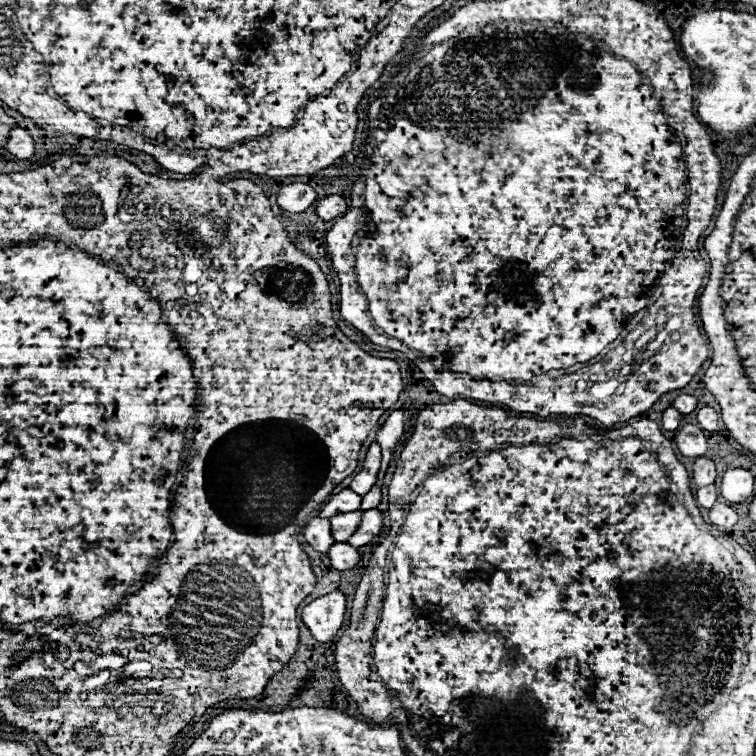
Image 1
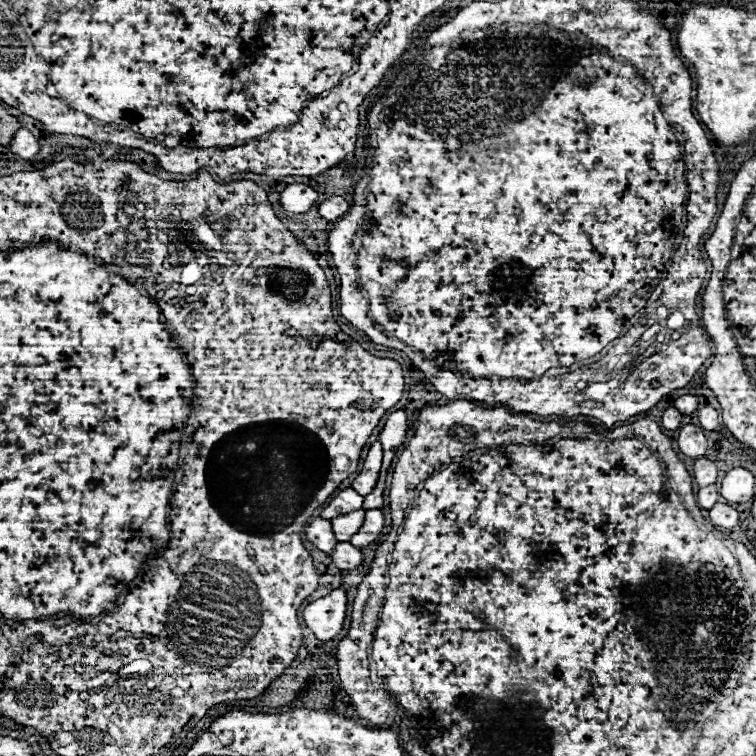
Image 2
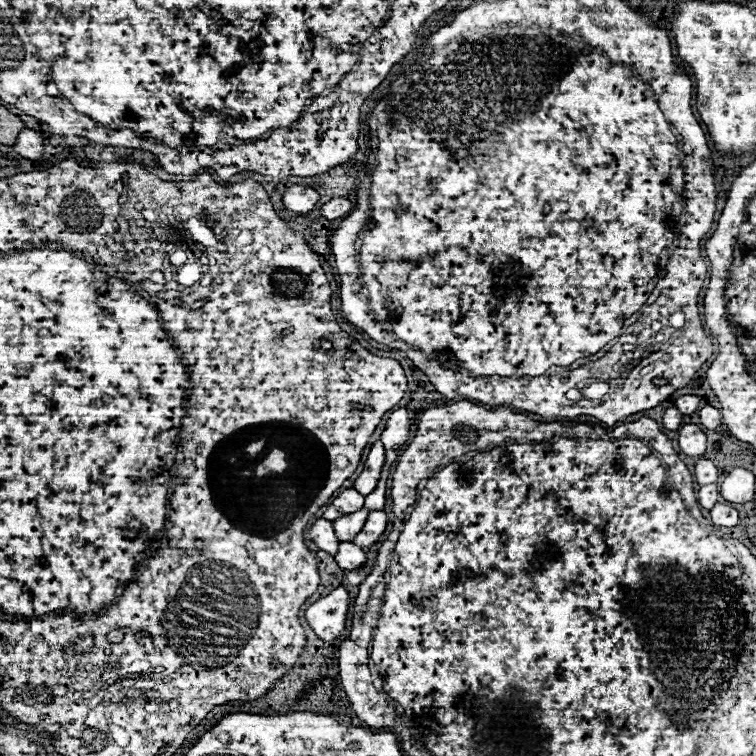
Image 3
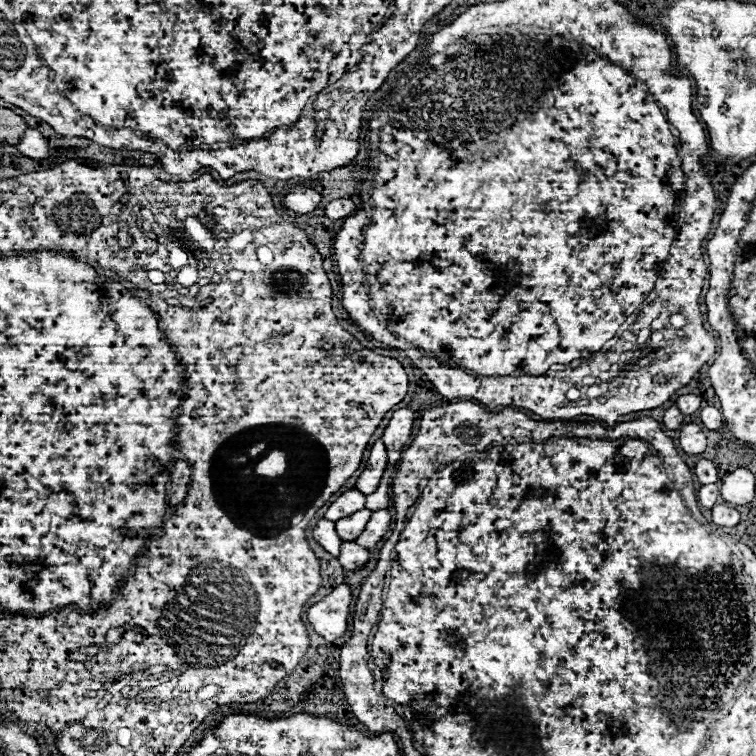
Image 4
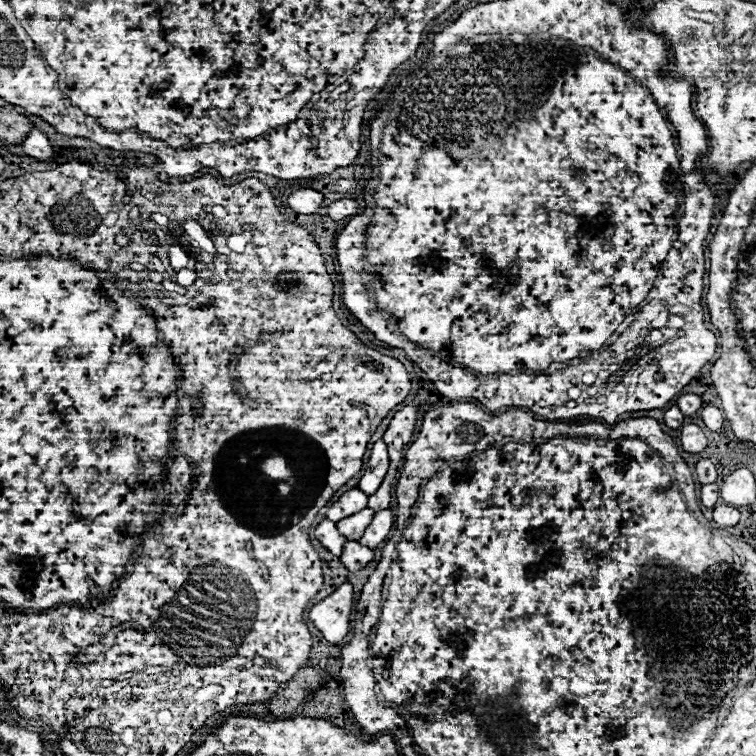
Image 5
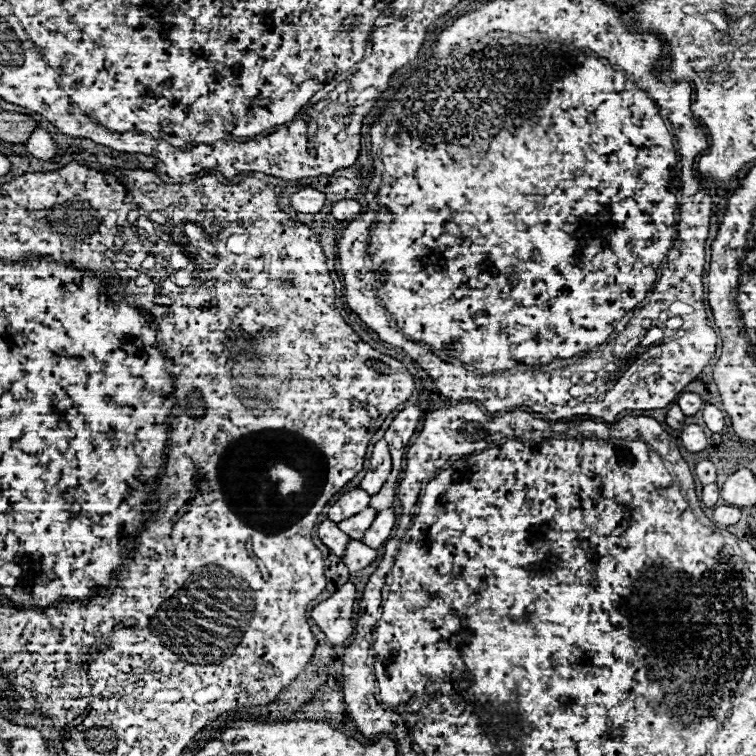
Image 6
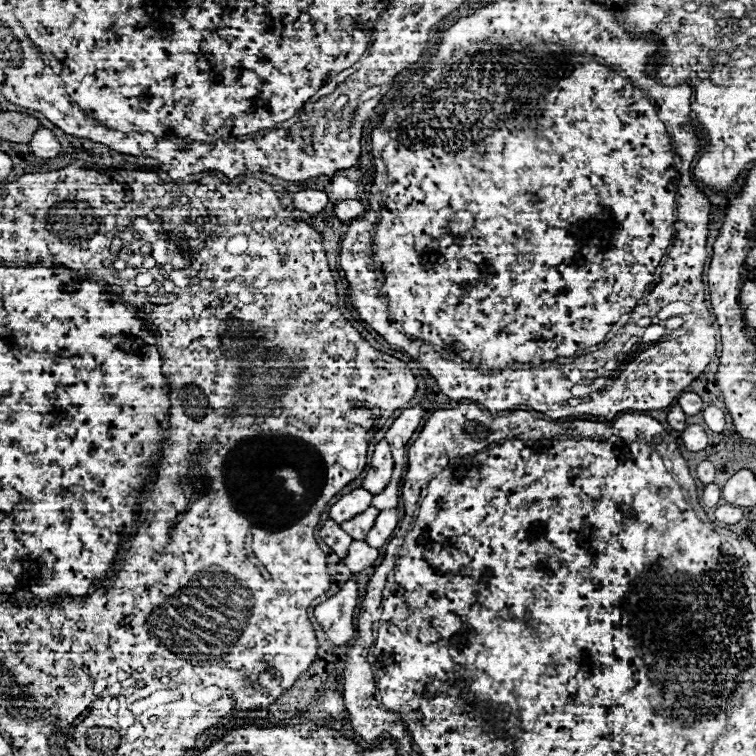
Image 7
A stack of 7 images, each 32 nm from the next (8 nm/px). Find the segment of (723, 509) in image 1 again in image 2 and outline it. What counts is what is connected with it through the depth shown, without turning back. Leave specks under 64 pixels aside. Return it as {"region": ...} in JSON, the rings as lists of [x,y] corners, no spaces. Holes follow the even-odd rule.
{"region":[[[714,504],[714,508],[710,510],[710,520],[714,526],[722,526],[722,528],[732,528],[738,524],[738,512],[730,506],[730,504]]]}

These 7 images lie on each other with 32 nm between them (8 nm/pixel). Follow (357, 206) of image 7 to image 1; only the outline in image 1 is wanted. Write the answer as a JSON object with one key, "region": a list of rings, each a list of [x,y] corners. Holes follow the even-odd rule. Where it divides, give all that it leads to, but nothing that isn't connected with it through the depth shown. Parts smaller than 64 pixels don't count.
{"region":[[[334,194],[334,196],[328,196],[328,198],[324,198],[324,200],[320,200],[318,204],[316,204],[316,212],[318,212],[318,216],[322,218],[322,220],[334,220],[334,218],[338,218],[338,216],[342,216],[344,212],[346,212],[346,208],[348,208],[348,204],[346,204],[346,200],[342,198],[342,196],[338,196],[338,194]]]}

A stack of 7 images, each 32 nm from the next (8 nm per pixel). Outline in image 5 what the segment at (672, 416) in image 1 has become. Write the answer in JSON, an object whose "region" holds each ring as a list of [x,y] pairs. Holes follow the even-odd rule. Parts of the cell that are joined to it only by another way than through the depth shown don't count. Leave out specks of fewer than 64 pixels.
{"region":[[[672,406],[670,410],[666,410],[666,418],[664,418],[664,422],[666,422],[668,428],[678,430],[678,428],[682,428],[682,424],[684,424],[684,414],[680,412],[678,406]]]}

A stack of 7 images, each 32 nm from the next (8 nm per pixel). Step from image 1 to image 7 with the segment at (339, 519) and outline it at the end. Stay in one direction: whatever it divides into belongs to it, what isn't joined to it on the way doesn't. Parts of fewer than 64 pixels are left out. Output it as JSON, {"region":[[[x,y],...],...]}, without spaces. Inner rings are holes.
{"region":[[[368,508],[368,510],[362,512],[360,516],[344,522],[344,524],[340,524],[340,526],[342,526],[342,530],[348,532],[354,540],[364,540],[364,538],[366,538],[366,532],[374,526],[374,520],[378,518],[378,512],[380,512],[378,508]]]}

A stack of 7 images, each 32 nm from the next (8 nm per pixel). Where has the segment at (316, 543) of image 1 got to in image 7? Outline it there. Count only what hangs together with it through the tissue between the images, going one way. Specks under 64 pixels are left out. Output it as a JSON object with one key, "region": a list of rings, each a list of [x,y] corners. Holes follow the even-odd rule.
{"region":[[[326,520],[324,526],[320,528],[320,536],[334,550],[334,554],[338,554],[340,558],[346,558],[346,552],[352,544],[352,538],[340,528],[340,524],[336,524],[334,520]]]}

